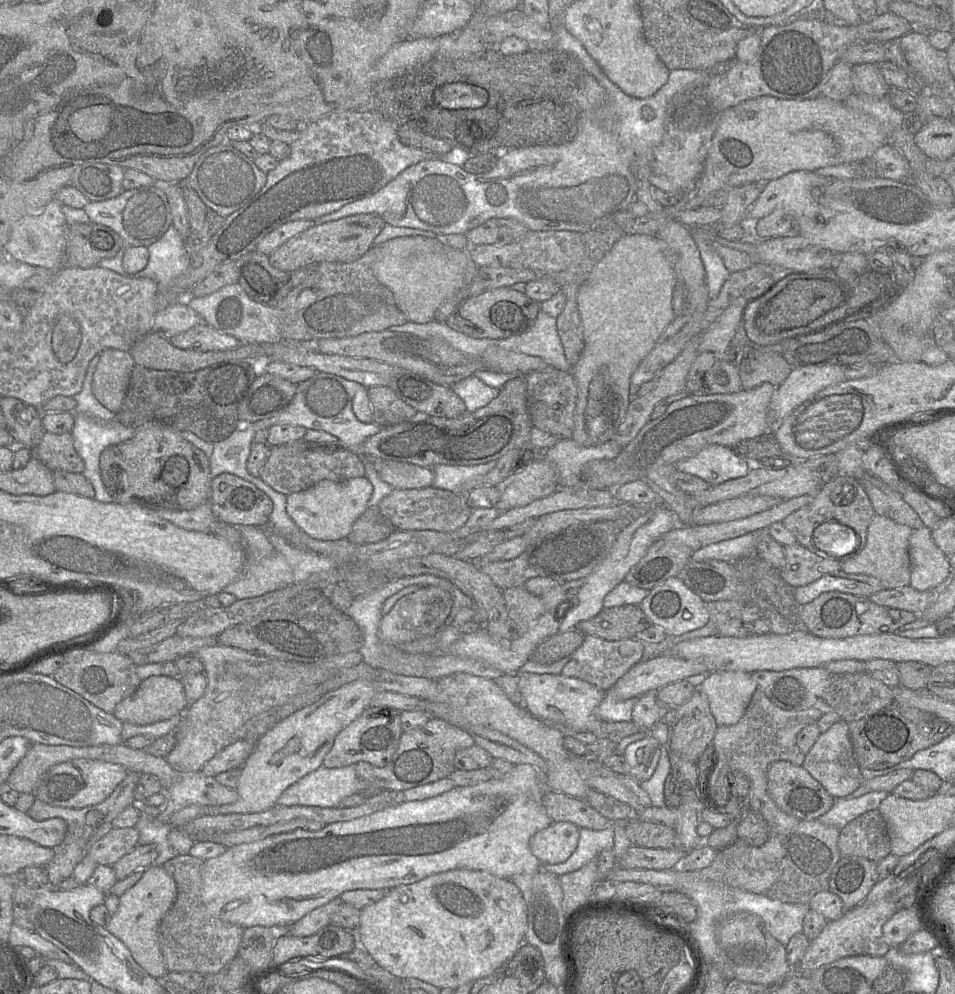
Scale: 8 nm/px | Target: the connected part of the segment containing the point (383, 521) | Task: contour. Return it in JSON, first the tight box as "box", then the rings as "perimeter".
{"box":[347,506,396,544],"perimeter":[[[368,506],[354,522],[347,539],[354,544],[380,542],[389,537],[396,528],[377,506]]]}

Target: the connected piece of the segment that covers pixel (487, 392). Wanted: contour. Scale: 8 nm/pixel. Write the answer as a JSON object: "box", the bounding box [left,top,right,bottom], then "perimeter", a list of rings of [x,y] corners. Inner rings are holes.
{"box":[450,375,499,413],"perimeter":[[[474,375],[460,380],[450,388],[462,399],[468,413],[488,405],[499,394],[498,389],[486,385]]]}

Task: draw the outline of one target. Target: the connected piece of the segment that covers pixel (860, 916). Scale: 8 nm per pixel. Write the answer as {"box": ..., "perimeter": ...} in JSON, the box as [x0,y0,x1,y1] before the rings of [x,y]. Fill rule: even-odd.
{"box":[799,899,900,976],"perimeter":[[[881,899],[874,903],[865,900],[853,909],[845,909],[844,914],[837,920],[828,921],[822,932],[810,941],[809,947],[799,963],[803,976],[826,964],[848,956],[870,955],[884,956],[890,945],[883,937],[883,925],[900,909],[890,899]]]}

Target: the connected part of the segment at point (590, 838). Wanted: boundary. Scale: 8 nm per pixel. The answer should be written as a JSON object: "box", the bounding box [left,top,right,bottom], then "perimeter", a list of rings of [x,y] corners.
{"box":[542,823,614,876],"perimeter":[[[612,823],[601,830],[579,828],[578,845],[572,855],[560,864],[542,864],[546,871],[557,876],[578,870],[588,861],[596,858],[603,850],[613,848],[614,830]]]}

